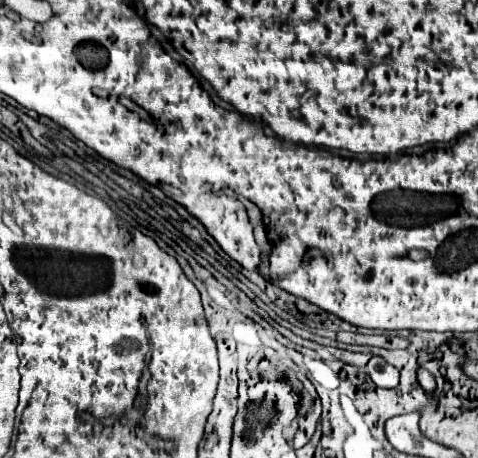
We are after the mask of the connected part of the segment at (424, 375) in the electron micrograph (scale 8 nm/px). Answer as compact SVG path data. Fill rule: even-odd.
M419 369L419 381L421 381L421 387L423 387L423 391L425 391L425 395L433 395L435 393L435 377L427 371L427 369Z

